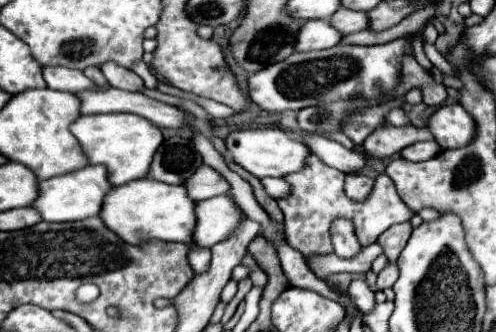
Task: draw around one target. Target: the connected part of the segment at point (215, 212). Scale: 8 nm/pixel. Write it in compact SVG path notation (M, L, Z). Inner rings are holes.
M230 195L196 203L196 227L192 233L194 243L200 247L212 247L236 229L240 217L242 211Z

